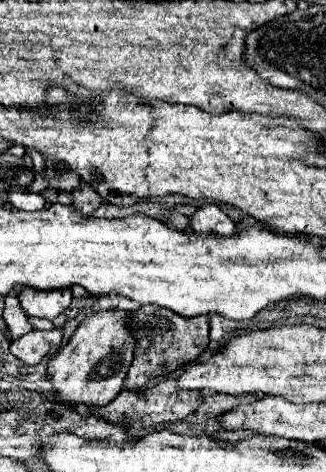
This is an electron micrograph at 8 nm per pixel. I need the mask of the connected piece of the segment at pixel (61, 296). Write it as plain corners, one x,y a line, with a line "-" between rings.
23,287
19,293
21,309
29,317
45,319
55,319
63,313
71,305
71,299
71,291
49,291
49,295
41,295
41,291
29,291
29,287

